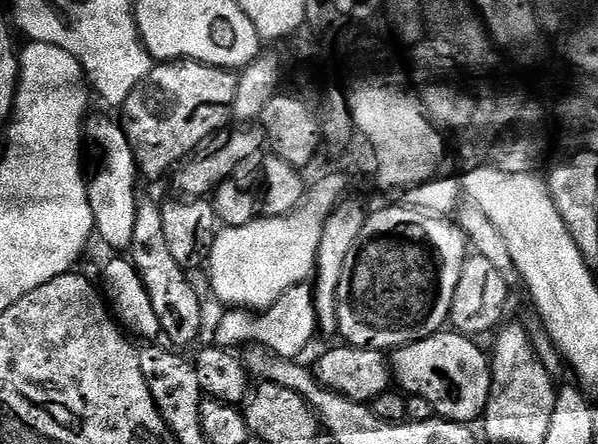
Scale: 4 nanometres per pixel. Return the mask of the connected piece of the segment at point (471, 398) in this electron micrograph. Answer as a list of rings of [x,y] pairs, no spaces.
[[[440,330],[412,344],[394,349],[390,357],[393,380],[404,393],[425,398],[442,419],[456,420],[459,424],[471,424],[483,415],[491,393],[491,365],[485,352],[478,348],[472,337],[454,330]]]

